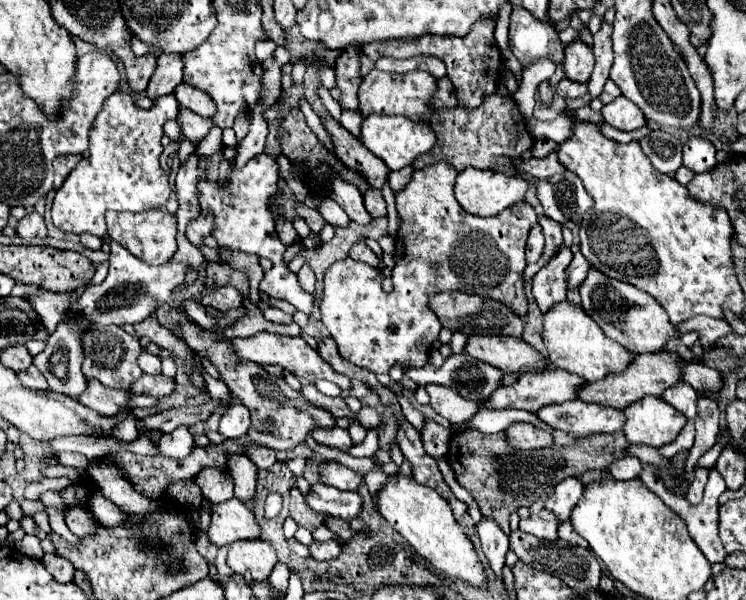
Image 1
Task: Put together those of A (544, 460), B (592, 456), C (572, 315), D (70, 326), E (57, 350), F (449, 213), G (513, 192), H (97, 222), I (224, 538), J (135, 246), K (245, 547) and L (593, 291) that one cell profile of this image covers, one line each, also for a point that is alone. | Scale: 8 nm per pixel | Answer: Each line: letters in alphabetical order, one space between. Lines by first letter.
A B
C
D E
F
G
H
I
J
K
L

